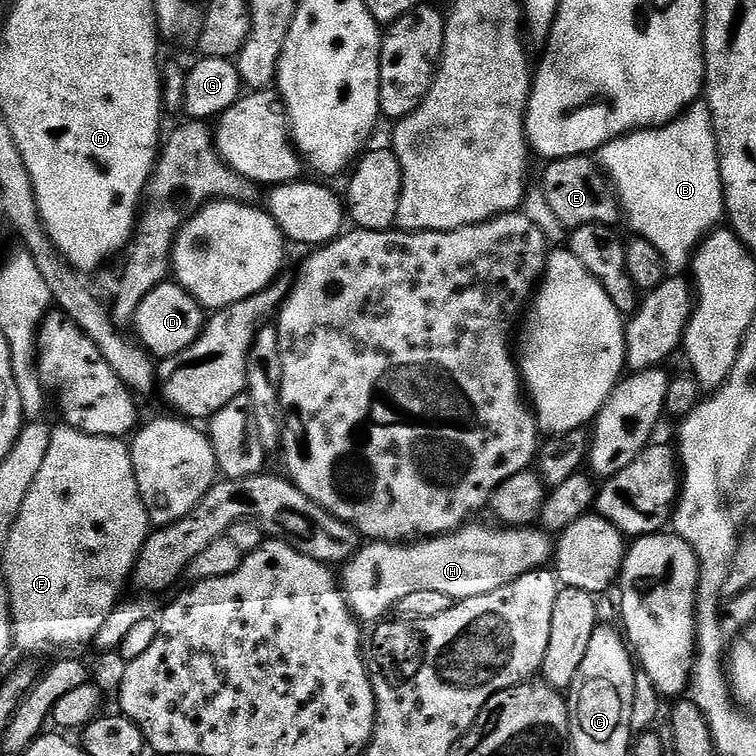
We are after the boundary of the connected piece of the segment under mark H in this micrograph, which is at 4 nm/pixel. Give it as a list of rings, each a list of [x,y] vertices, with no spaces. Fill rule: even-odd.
[[[468,522],[463,526],[456,529],[454,532],[445,532],[442,536],[433,536],[426,540],[417,540],[415,542],[409,542],[406,544],[386,544],[383,542],[368,542],[361,547],[360,551],[343,565],[342,571],[338,576],[338,583],[343,591],[346,602],[348,603],[348,609],[352,611],[353,616],[357,621],[365,622],[364,620],[376,620],[380,622],[385,619],[384,616],[387,612],[391,613],[398,602],[402,602],[402,598],[406,598],[410,594],[415,594],[422,590],[434,590],[437,594],[446,594],[453,602],[458,600],[465,600],[466,598],[478,598],[478,594],[490,594],[490,590],[498,590],[502,586],[506,586],[510,582],[514,582],[514,578],[518,578],[522,574],[527,572],[535,572],[543,569],[544,564],[553,559],[554,556],[554,540],[549,533],[541,530],[536,526],[529,526],[526,528],[509,528],[507,526],[492,526],[496,528],[487,528],[484,524],[472,524],[476,522]]]

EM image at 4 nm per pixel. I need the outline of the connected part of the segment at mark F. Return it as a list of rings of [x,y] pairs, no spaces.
[[[59,427],[52,428],[50,450],[46,450],[46,459],[42,461],[42,467],[38,469],[38,478],[34,478],[34,486],[30,486],[30,490],[26,494],[26,502],[22,502],[22,510],[18,510],[18,518],[14,522],[14,526],[10,530],[10,538],[2,550],[2,556],[4,556],[2,575],[8,583],[8,593],[10,594],[8,607],[12,610],[12,639],[15,647],[21,648],[24,652],[48,652],[51,648],[72,648],[75,644],[86,643],[87,640],[88,643],[95,641],[98,630],[102,630],[102,622],[106,622],[108,615],[116,609],[124,584],[126,588],[131,581],[136,559],[150,531],[148,511],[140,501],[131,447],[120,438],[91,436],[80,432],[77,428]]]

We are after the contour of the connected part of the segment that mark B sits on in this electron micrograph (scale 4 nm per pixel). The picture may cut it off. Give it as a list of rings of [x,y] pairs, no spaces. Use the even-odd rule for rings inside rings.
[[[707,103],[691,104],[680,117],[660,128],[630,132],[609,144],[603,144],[598,153],[598,164],[614,189],[623,219],[628,219],[629,226],[633,228],[631,231],[649,240],[666,262],[691,261],[700,241],[713,231],[712,212],[725,211],[720,159],[716,149],[716,135],[712,132],[712,111]]]

